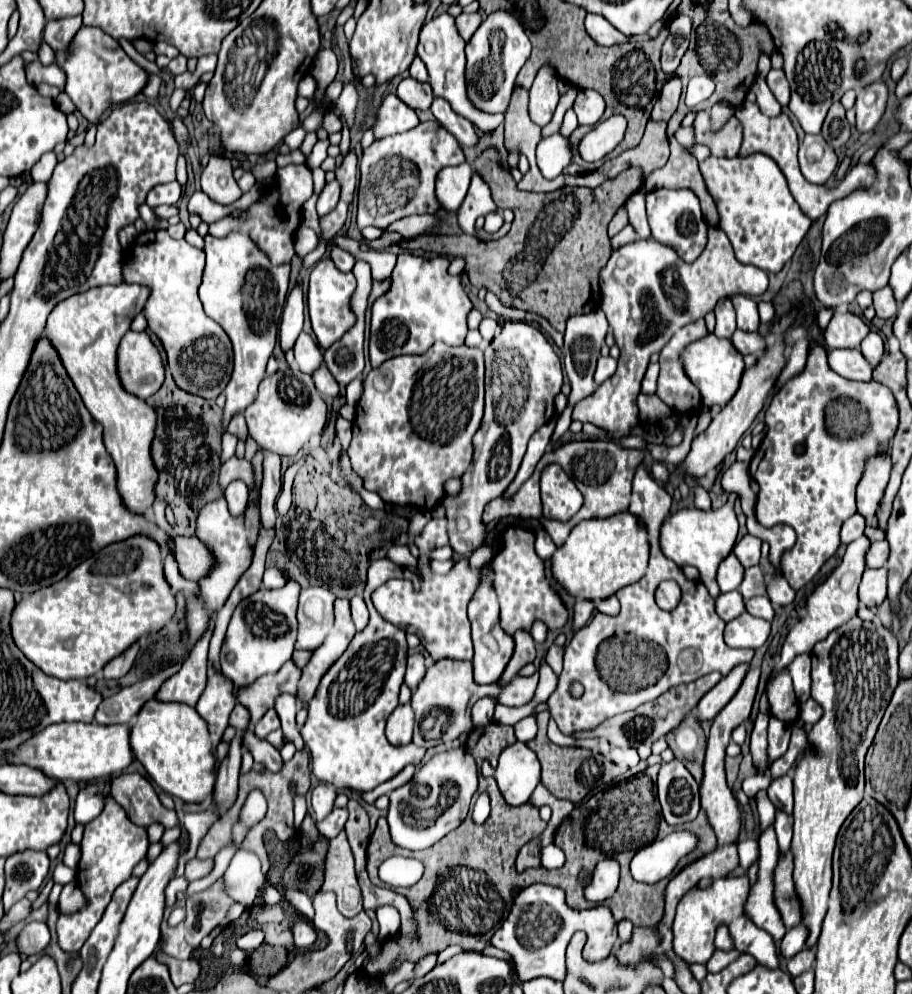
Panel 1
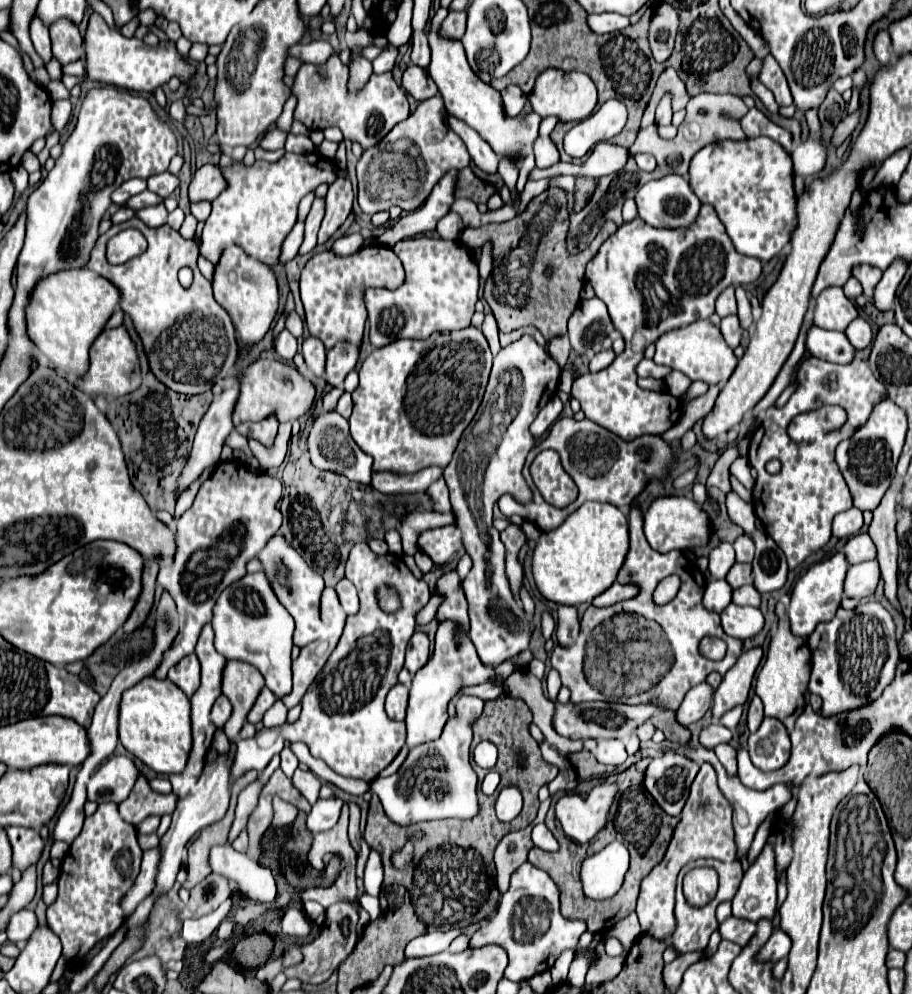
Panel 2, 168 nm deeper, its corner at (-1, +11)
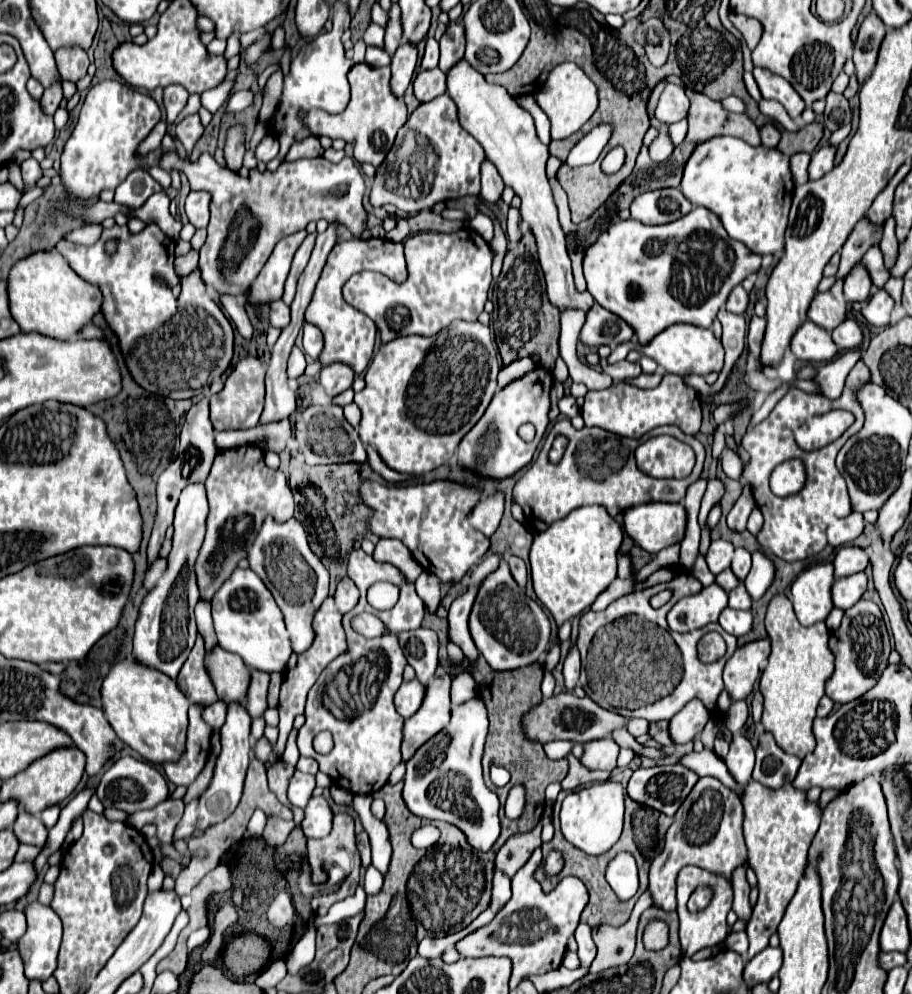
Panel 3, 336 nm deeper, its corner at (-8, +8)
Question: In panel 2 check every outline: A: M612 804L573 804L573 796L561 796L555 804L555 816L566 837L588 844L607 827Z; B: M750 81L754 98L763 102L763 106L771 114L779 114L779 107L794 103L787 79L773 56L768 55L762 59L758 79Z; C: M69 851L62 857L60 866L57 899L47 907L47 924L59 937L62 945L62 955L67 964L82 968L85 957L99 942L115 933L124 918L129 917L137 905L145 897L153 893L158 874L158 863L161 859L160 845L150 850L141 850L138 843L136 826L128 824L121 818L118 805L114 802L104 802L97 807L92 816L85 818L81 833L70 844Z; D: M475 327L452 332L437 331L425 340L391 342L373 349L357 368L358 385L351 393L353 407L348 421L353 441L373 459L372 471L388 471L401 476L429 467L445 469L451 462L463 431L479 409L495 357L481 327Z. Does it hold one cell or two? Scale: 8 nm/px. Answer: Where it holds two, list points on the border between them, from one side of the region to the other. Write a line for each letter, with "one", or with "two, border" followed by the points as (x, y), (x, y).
A: one
B: two, border (757, 79), (772, 93), (774, 100), (779, 106)
C: two, border (142, 851), (138, 873), (132, 885), (120, 899), (119, 910), (124, 917)
D: one

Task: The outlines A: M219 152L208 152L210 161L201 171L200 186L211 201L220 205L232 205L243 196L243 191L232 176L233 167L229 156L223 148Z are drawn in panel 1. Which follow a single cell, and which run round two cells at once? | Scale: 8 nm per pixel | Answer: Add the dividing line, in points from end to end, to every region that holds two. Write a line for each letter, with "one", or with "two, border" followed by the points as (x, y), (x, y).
A: one

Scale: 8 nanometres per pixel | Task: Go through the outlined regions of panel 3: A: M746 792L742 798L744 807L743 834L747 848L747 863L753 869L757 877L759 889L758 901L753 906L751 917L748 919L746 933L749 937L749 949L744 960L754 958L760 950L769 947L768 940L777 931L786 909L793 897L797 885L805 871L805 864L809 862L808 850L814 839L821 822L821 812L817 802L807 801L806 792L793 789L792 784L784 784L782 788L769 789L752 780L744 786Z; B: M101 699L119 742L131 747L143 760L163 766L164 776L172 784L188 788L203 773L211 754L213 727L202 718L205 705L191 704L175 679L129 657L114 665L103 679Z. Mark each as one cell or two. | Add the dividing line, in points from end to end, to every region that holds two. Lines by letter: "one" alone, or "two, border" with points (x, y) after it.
A: one
B: two, border (191, 704), (188, 707), (187, 713), (188, 724), (185, 749), (176, 761), (162, 765)

